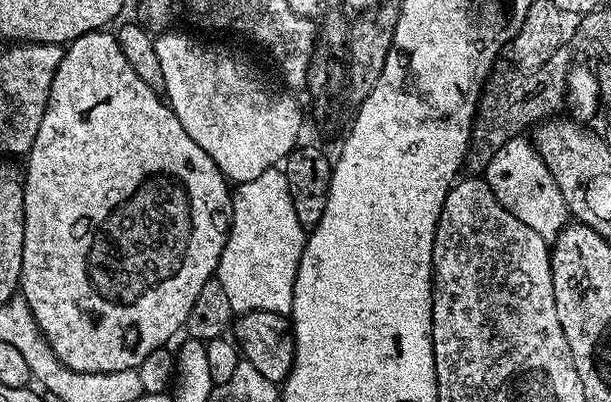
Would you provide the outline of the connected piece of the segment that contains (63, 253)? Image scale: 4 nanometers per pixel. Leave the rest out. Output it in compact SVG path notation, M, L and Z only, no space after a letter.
M108 29L80 35L64 47L64 56L58 65L58 73L54 73L54 81L50 85L48 108L42 117L42 125L38 125L38 137L34 137L34 145L27 153L26 162L28 162L28 167L26 165L24 171L25 245L22 246L19 294L29 303L30 313L33 314L34 321L37 322L38 329L49 343L50 349L57 355L58 361L68 366L72 371L80 371L82 374L104 374L111 371L138 369L142 365L142 361L146 361L146 357L150 357L150 353L154 353L154 349L165 346L169 342L167 339L179 327L181 330L187 324L190 309L194 306L194 301L198 297L202 285L206 285L206 281L213 279L216 274L216 266L222 257L222 249L228 240L228 228L232 221L232 191L230 190L229 180L224 178L224 174L218 169L218 165L214 165L210 153L206 153L206 149L202 149L202 145L198 145L198 141L194 141L194 137L190 137L190 133L186 133L186 129L182 129L182 121L178 121L178 117L173 113L167 102L161 98L158 92L150 89L150 85L146 85L146 81L142 81L142 77L138 77L138 73L134 73L134 69L130 69L130 61L126 61L126 53L122 53L115 34Z

